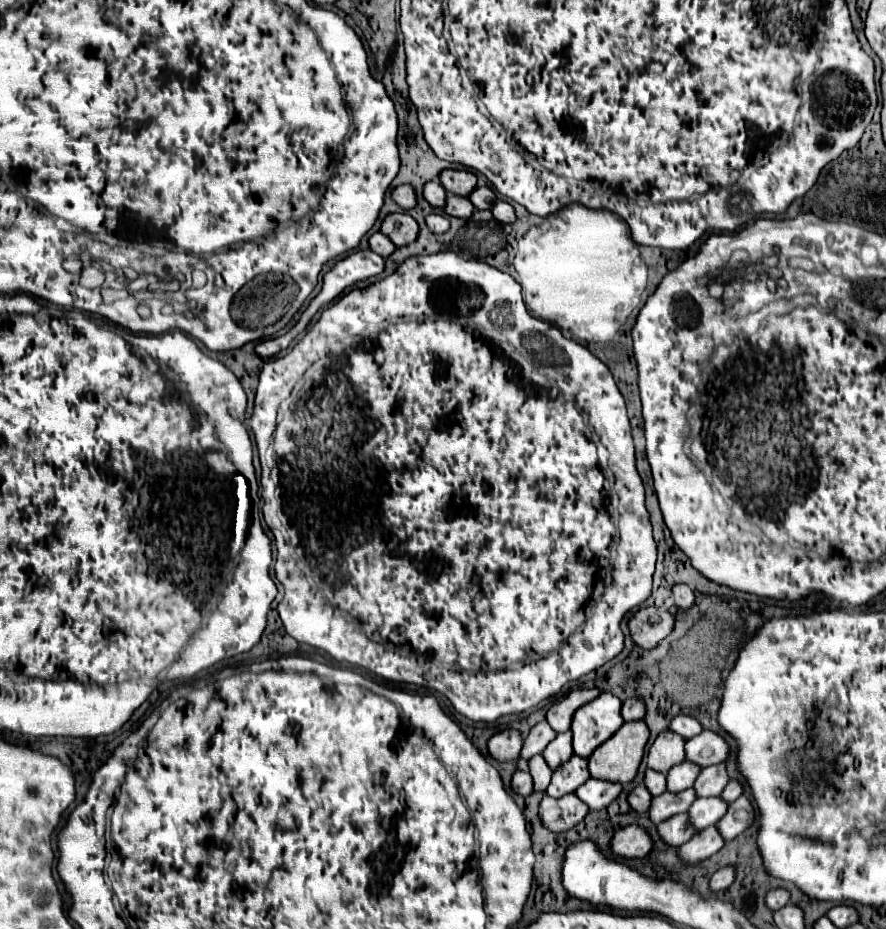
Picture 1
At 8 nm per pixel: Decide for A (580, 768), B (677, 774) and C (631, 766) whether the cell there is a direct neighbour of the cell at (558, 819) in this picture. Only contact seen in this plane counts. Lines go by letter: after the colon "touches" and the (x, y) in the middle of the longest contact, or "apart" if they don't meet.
A: touches (562, 795)
B: apart
C: apart

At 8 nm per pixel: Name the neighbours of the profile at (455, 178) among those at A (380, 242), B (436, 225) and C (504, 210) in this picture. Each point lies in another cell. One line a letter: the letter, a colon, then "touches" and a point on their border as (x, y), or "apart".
A: apart
B: apart
C: apart

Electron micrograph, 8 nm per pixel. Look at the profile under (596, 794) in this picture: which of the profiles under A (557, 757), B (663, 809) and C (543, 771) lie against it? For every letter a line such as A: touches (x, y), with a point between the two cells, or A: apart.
A: apart
B: apart
C: apart

